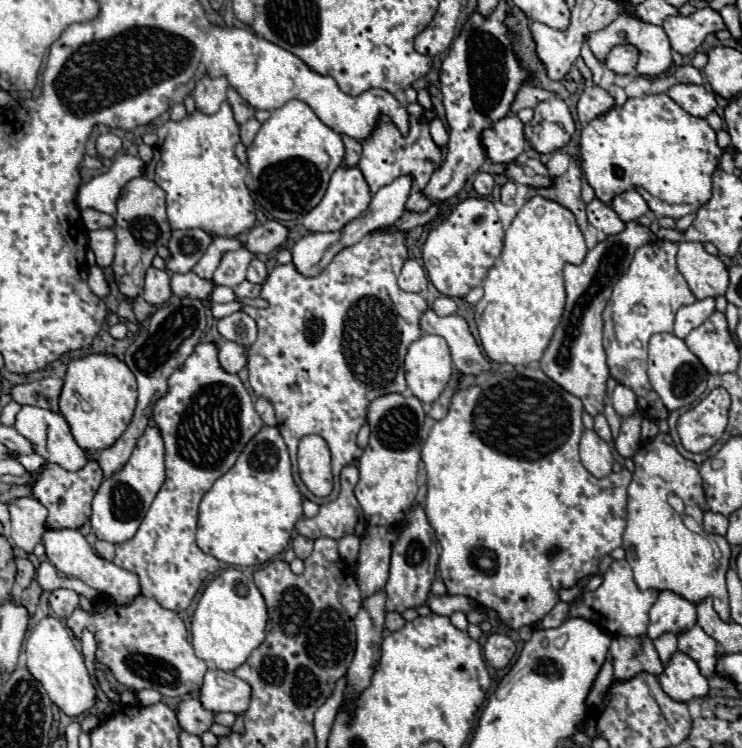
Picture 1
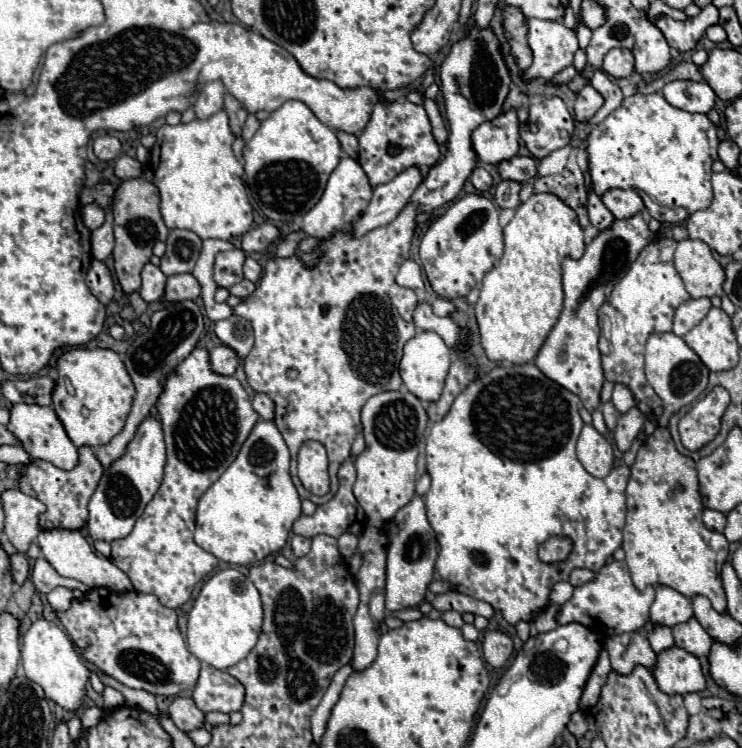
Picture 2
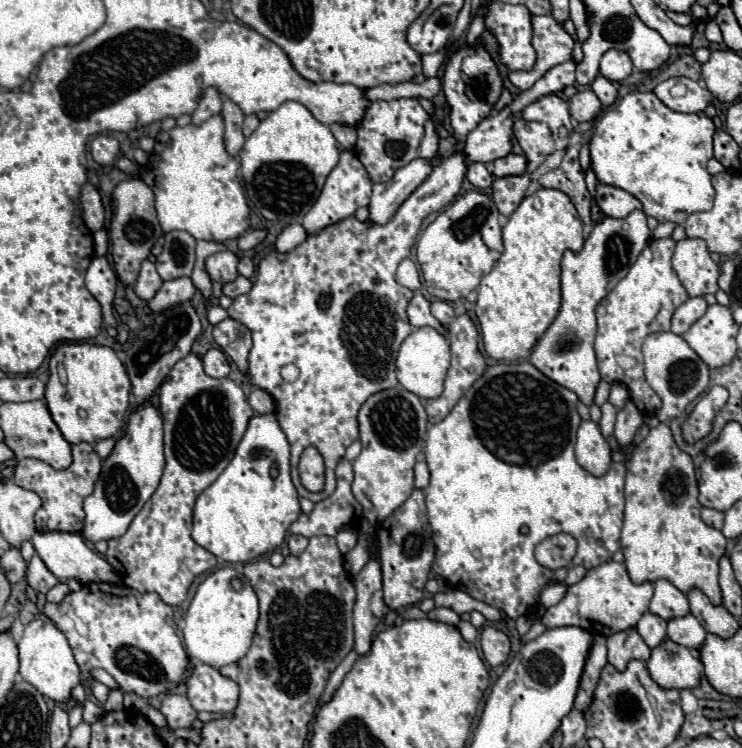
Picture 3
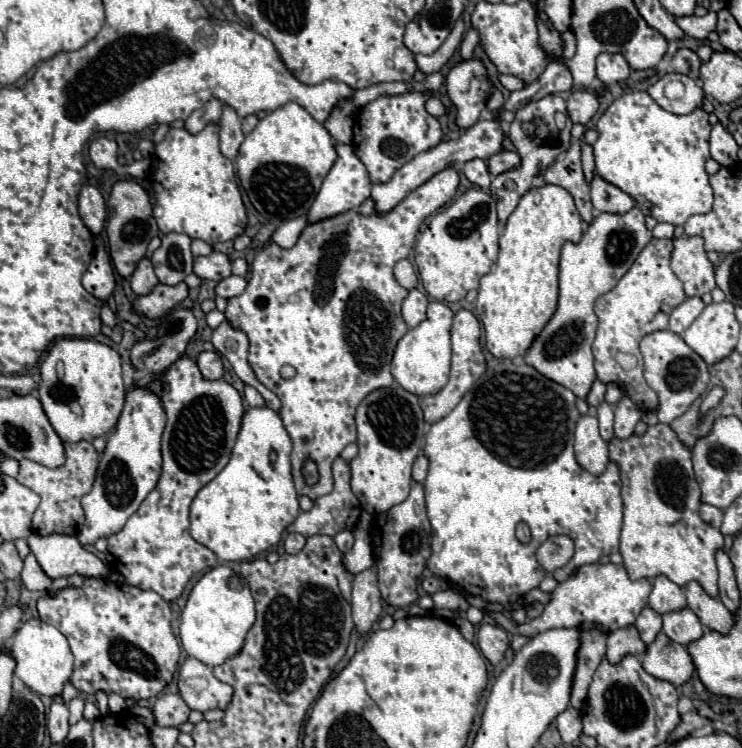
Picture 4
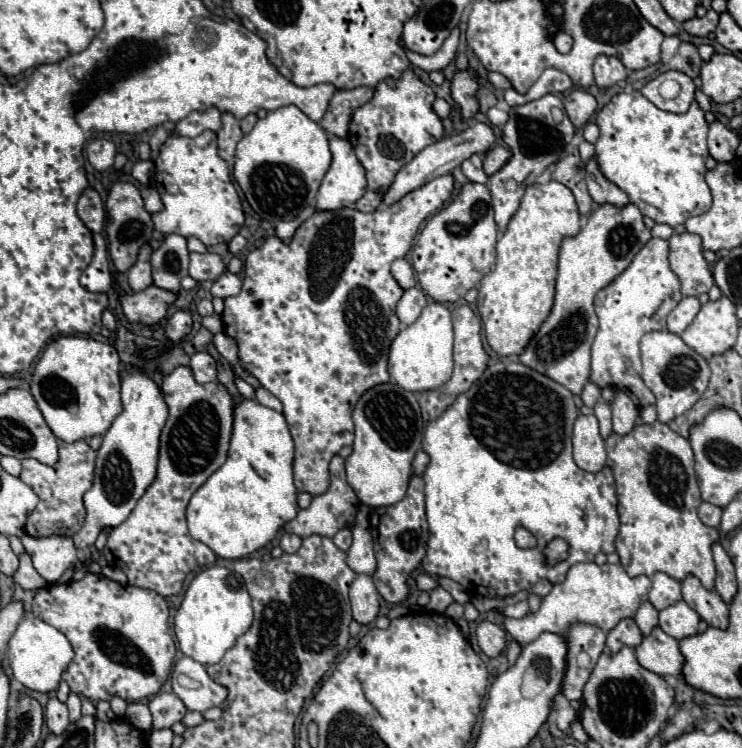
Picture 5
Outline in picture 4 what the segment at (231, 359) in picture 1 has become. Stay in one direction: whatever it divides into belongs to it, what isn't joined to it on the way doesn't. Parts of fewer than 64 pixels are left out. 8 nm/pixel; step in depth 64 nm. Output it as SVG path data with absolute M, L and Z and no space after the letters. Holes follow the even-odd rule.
M200 352L196 358L196 366L200 368L200 374L206 380L220 380L224 374L222 360L216 352Z

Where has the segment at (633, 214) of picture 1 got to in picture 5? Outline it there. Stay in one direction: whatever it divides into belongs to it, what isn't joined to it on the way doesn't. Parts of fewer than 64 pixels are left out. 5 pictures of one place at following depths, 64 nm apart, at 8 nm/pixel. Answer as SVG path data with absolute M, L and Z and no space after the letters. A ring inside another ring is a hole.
M592 156L586 162L586 184L590 190L590 196L594 198L596 204L616 204L616 206L624 206L628 204L628 196L610 180L606 180L598 168L596 156Z

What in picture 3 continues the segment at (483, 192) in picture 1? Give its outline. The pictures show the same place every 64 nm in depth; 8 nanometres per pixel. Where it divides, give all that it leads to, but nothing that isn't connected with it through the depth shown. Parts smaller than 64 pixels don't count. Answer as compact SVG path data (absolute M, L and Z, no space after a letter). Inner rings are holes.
M472 162L466 166L466 178L480 190L488 190L492 186L492 174L486 170L482 162Z

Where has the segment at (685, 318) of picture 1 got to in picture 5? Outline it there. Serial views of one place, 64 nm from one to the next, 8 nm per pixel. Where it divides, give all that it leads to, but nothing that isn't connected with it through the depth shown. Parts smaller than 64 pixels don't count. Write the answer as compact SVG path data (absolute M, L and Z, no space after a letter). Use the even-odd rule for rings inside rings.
M684 296L678 302L678 306L668 314L668 330L672 334L682 334L686 330L686 326L696 318L700 308L702 308L702 304L698 302L698 298Z

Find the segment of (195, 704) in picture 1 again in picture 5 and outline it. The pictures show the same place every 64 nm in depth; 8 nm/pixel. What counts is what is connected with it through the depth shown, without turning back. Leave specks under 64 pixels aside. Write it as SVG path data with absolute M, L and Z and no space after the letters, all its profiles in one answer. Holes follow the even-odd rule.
M160 692L150 702L148 708L152 712L152 728L162 730L170 728L174 722L180 722L186 708L182 700L174 692Z

